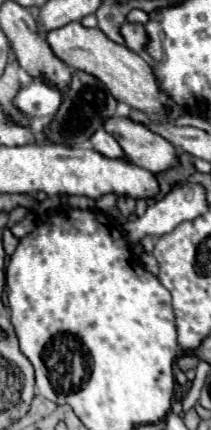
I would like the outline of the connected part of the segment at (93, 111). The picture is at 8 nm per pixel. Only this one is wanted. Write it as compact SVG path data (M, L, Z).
M76 71L72 75L72 81L68 85L68 91L62 99L60 109L56 111L54 119L50 121L50 125L46 127L46 143L54 145L66 145L66 147L76 147L80 145L80 139L90 137L94 131L102 129L104 121L110 117L110 113L116 113L116 99L110 97L108 89L104 89L104 85L100 81L96 81L94 77L88 77L88 73L80 73Z

